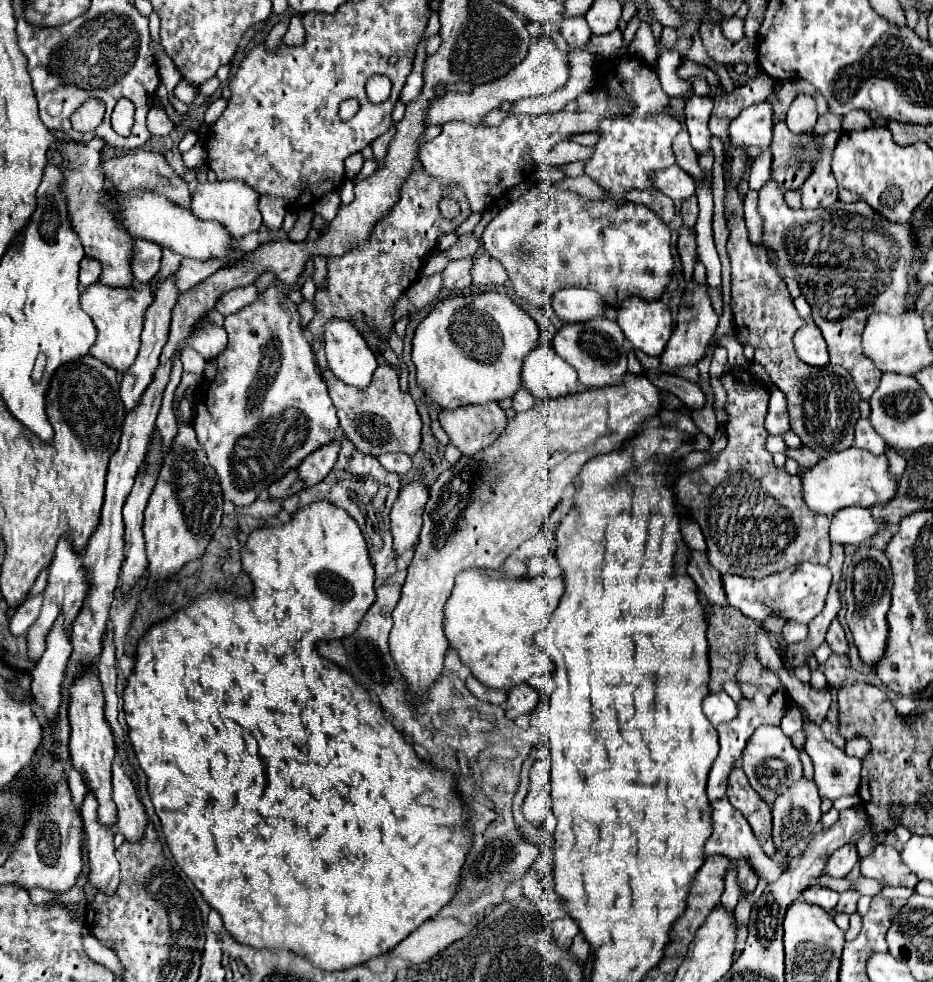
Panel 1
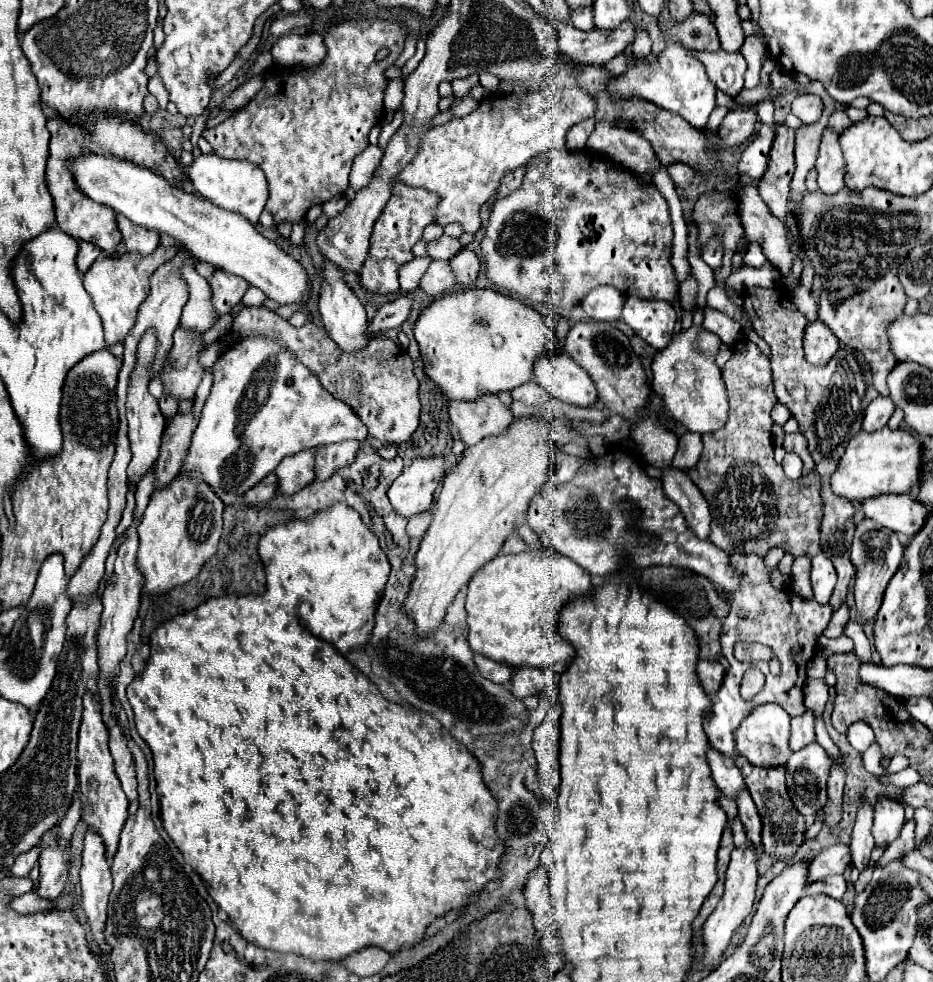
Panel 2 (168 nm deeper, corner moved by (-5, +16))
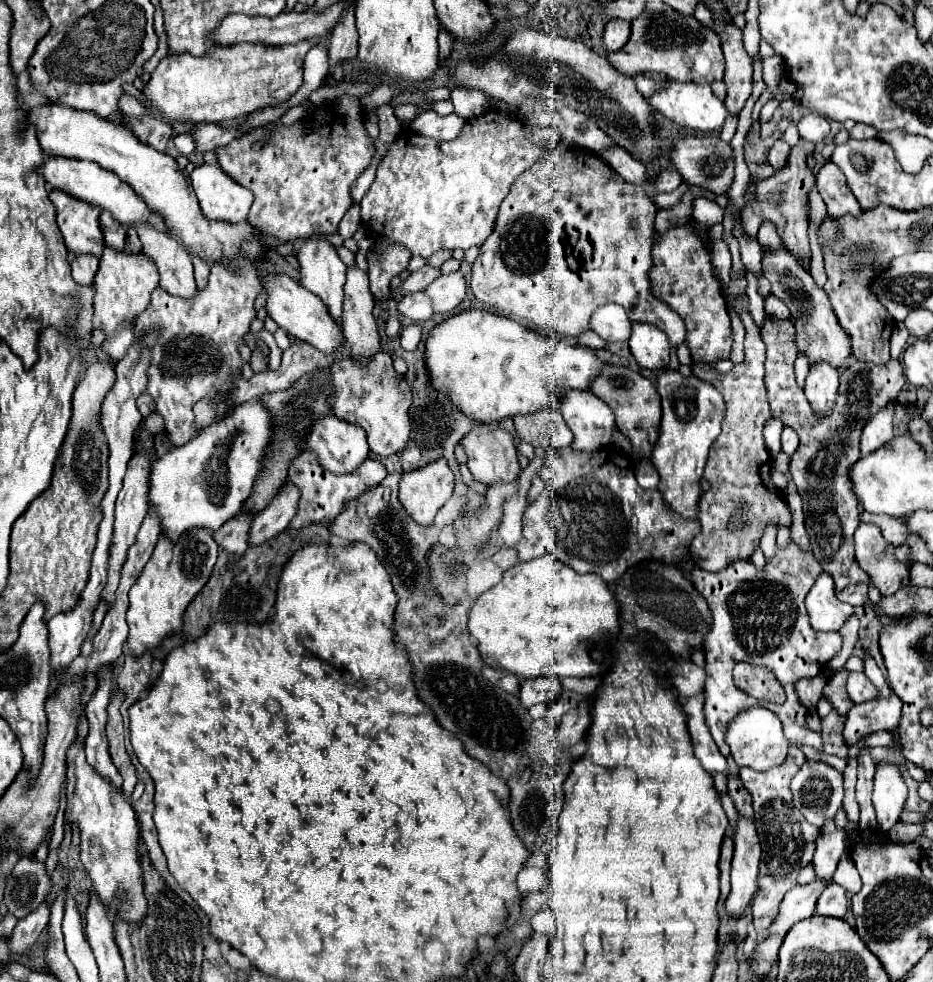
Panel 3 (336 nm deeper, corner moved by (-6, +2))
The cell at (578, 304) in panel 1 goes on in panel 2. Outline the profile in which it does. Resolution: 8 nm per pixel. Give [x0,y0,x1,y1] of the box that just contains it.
[580,286,624,320]

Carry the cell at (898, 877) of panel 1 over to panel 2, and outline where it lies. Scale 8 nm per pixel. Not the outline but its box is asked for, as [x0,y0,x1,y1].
[872,798,906,848]

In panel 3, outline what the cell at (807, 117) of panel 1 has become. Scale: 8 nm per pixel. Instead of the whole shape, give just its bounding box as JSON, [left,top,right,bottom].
[799,112,829,142]

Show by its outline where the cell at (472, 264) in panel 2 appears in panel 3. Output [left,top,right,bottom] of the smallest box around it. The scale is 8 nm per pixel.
[423,272,467,314]

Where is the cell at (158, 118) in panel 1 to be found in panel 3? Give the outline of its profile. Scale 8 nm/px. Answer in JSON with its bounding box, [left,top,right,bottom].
[119,94,147,116]

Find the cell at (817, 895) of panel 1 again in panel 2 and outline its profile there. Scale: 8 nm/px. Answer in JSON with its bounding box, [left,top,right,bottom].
[806,876,846,900]

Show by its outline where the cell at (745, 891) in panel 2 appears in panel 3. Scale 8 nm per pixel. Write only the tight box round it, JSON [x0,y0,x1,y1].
[727,814,761,914]

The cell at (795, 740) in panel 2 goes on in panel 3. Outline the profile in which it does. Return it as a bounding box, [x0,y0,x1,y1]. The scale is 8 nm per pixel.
[739,748,821,936]

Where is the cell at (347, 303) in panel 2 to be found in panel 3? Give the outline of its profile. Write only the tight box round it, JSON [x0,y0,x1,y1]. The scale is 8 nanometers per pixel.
[297,236,347,322]

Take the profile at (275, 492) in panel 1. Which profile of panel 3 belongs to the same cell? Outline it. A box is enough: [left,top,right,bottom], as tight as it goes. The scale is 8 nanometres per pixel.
[213,512,253,556]

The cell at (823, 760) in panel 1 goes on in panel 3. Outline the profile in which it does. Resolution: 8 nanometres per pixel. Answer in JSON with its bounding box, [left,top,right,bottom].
[813,820,847,884]

